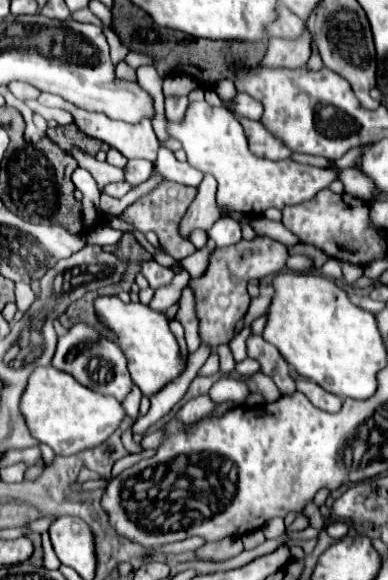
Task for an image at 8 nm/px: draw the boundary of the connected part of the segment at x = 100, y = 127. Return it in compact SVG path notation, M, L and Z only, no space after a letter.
M56 95L50 97L50 107L58 107L58 109L70 111L70 113L74 115L74 123L80 127L80 131L84 131L84 133L88 133L90 137L96 137L96 139L108 143L110 147L118 149L124 157L128 157L128 159L148 159L148 161L156 161L156 153L158 153L158 147L160 147L160 145L158 145L158 139L156 139L156 135L154 135L154 131L152 131L152 125L150 125L150 121L148 121L148 117L146 117L144 121L132 125L132 123L124 123L124 121L110 119L108 115L102 115L102 113L92 113L92 111L80 109L80 107L76 107L76 105L72 105L72 103L56 97Z

